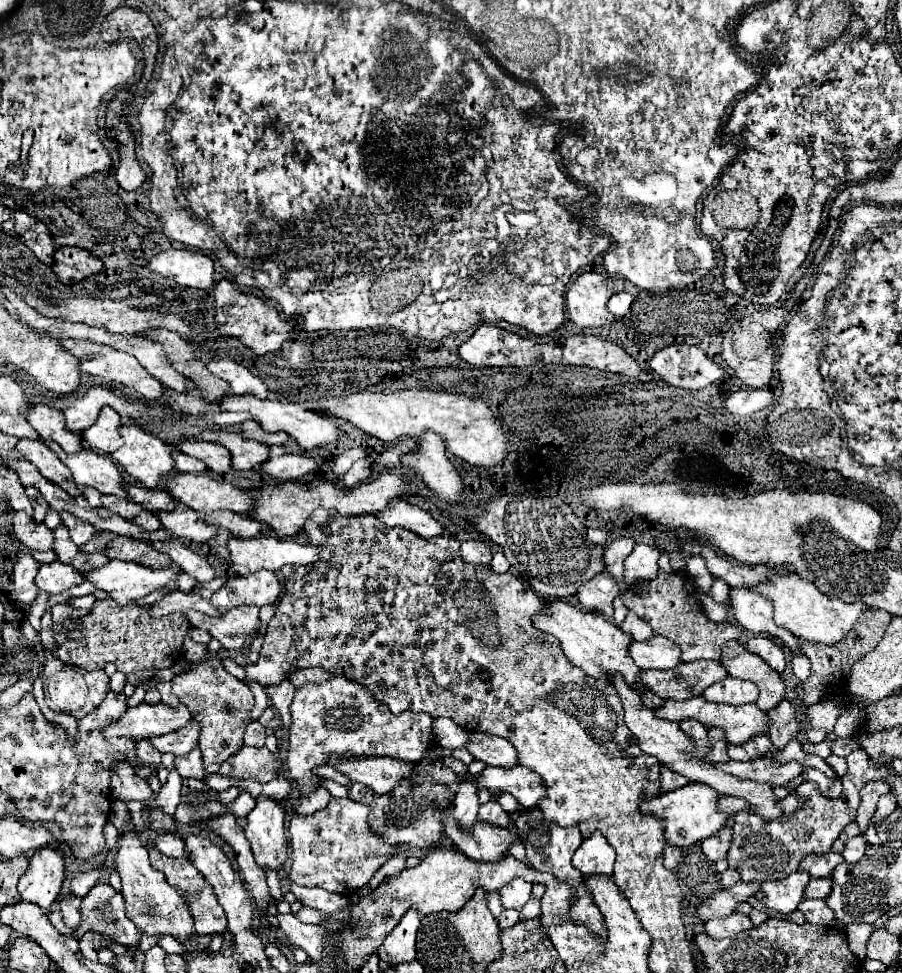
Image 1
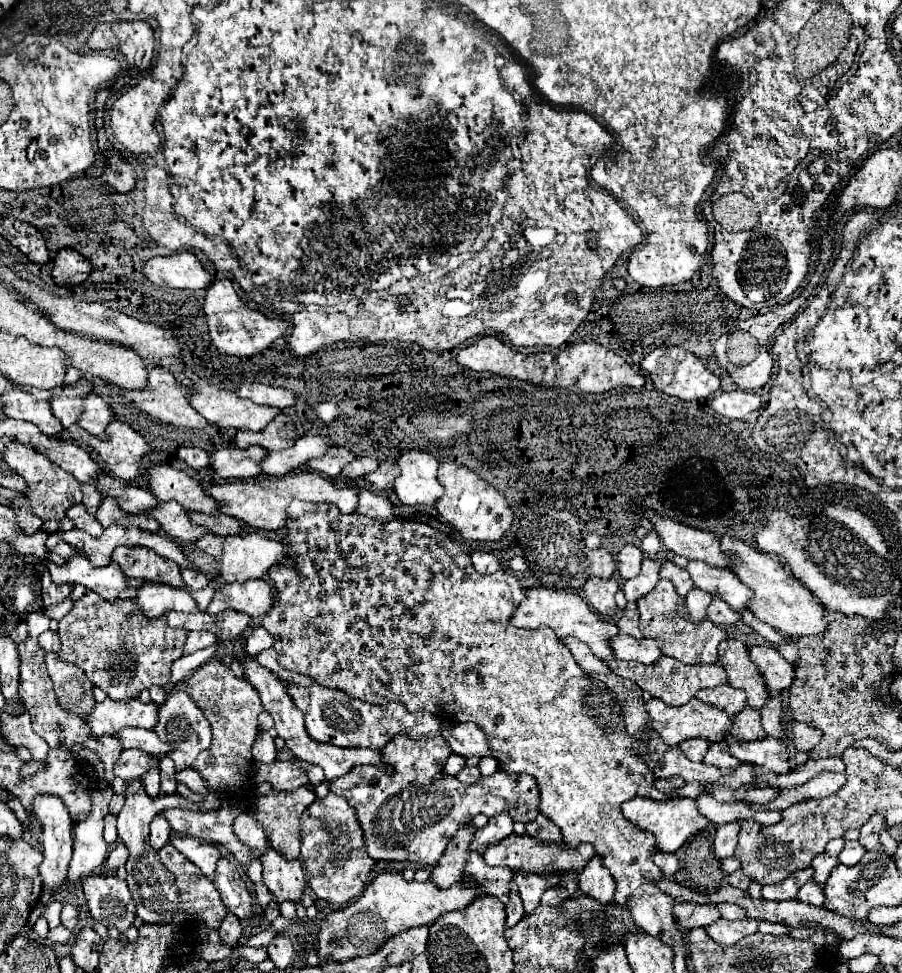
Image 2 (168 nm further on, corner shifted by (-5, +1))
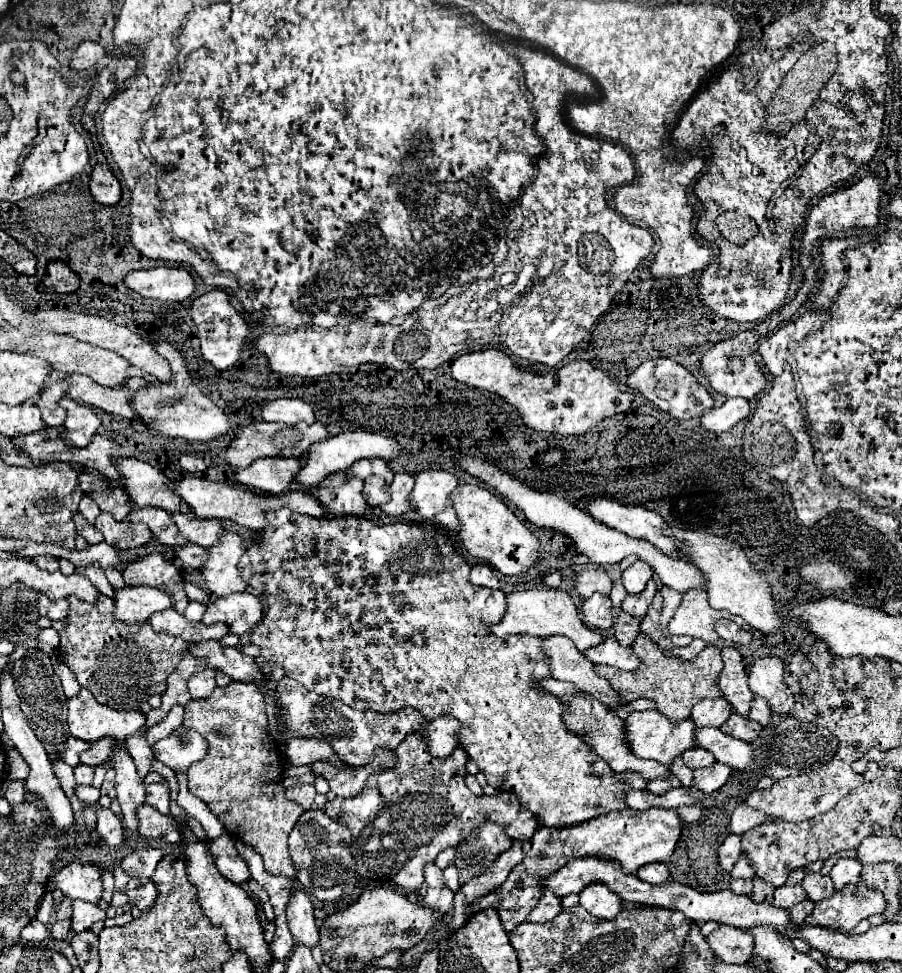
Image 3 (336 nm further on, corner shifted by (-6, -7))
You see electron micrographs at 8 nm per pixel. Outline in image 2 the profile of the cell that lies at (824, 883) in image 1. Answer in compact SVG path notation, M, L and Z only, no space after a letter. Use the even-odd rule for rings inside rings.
M806 882L806 884L798 890L796 898L798 898L800 902L808 902L808 904L814 904L814 906L822 906L822 904L824 904L822 886L820 886L820 884L814 884L814 882Z

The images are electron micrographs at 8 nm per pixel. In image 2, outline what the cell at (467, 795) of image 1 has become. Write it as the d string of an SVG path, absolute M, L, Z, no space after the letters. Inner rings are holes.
M468 824L466 828L460 828L456 836L450 840L448 848L444 850L438 864L432 868L432 876L430 876L430 880L438 888L450 888L464 876L466 858L470 854L468 844L472 838L474 838L474 828L472 824Z

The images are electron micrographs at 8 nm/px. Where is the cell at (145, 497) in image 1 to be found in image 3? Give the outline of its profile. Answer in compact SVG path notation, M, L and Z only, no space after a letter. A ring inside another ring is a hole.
M91 472L79 474L79 486L85 494L89 494L97 502L101 510L111 512L115 520L125 520L125 516L129 516L129 512L133 510L131 498L123 488L119 486L115 488L113 484L109 484L107 480L99 480L99 476Z

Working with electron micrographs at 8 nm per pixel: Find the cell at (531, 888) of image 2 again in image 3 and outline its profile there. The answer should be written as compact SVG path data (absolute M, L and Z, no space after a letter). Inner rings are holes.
M545 888L543 896L539 898L537 906L531 910L531 914L527 916L527 920L529 922L545 922L545 920L555 918L559 912L561 912L561 900L551 890Z

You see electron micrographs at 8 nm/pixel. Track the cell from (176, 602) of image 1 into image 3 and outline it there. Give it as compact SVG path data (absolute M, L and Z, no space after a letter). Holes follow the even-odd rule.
M125 586L115 590L115 618L127 624L143 624L155 612L173 608L171 596L159 588Z

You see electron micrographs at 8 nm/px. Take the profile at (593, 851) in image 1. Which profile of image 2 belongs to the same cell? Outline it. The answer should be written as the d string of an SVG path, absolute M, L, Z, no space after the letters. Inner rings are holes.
M596 856L584 866L584 870L578 876L578 888L586 896L598 900L600 904L610 904L614 900L612 896L614 896L616 884L614 884L614 878L608 874L608 870L602 866L600 856Z

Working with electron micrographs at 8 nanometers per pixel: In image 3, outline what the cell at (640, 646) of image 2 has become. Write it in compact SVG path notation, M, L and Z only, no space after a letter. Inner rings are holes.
M607 638L599 646L589 648L583 654L593 664L607 664L607 666L613 666L613 668L619 668L619 670L639 668L639 656L635 656L633 648L631 646L623 648L615 638Z

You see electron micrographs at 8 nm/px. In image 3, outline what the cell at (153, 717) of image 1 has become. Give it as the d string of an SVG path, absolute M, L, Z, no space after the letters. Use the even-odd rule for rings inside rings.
M83 688L79 696L69 698L67 706L69 732L85 742L95 742L105 736L125 740L127 736L139 732L147 722L141 712L123 712L99 704L87 688Z

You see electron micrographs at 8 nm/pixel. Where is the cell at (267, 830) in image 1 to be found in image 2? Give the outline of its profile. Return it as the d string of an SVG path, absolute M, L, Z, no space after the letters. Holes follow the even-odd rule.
M272 848L260 858L264 866L264 884L274 894L274 900L280 904L290 900L294 904L302 902L302 894L306 888L306 876L298 860L286 860L282 854Z

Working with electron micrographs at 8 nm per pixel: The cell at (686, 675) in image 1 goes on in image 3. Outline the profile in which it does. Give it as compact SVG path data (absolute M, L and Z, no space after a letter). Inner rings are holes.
M639 634L633 644L635 654L641 658L641 666L633 672L623 672L617 668L609 668L605 664L595 666L597 676L611 682L611 686L623 696L623 700L637 700L637 698L649 698L657 704L657 710L663 712L671 722L681 722L691 714L691 708L705 698L719 698L723 692L719 688L719 672L723 668L721 652L717 648L705 648L695 660L691 662L679 662L673 658L667 658L657 644L653 644L651 638L645 634Z

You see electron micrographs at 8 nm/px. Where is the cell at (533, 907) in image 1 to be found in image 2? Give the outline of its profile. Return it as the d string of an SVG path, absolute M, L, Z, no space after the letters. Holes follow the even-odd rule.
M550 886L550 888L544 892L544 896L542 896L542 904L546 904L546 906L556 906L556 904L562 904L562 902L566 900L566 896L570 896L566 888Z

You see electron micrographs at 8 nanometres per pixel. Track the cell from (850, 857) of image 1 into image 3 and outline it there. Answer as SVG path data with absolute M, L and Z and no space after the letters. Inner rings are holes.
M839 858L831 870L831 880L835 890L841 890L845 884L857 884L861 872L861 862L857 858Z

